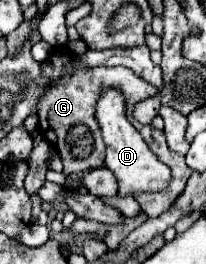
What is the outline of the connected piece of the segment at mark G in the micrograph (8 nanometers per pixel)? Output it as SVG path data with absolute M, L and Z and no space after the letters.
M55 48L53 56L43 62L43 74L45 78L53 80L53 86L45 92L43 100L39 102L39 132L59 150L61 160L63 160L63 174L73 176L73 174L83 174L91 168L101 168L105 162L105 142L101 140L101 128L95 120L95 106L103 90L115 88L125 96L125 106L127 112L133 110L135 102L147 98L147 96L157 96L157 88L139 78L133 70L125 66L113 66L113 68L89 68L83 70L79 68L71 78L59 78L63 74L63 62L73 62L73 54L67 48Z

